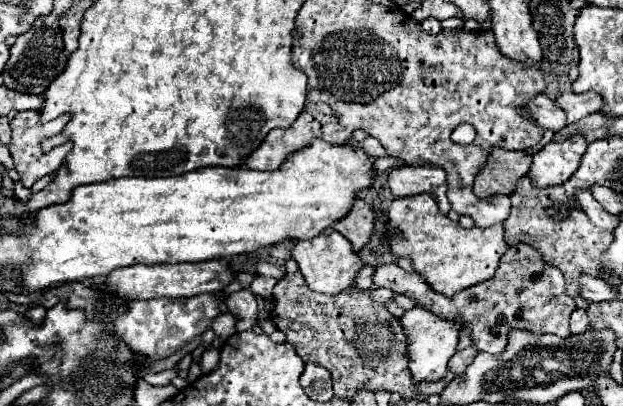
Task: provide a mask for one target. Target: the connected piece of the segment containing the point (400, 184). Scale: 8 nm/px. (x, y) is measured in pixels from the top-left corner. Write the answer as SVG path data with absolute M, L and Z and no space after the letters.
M397 166L389 172L389 188L393 196L413 196L413 194L431 194L441 214L451 210L445 196L445 172L439 166Z

